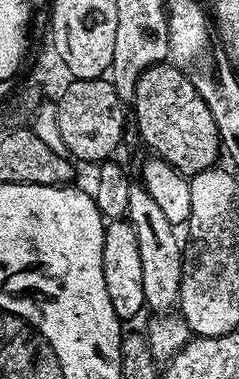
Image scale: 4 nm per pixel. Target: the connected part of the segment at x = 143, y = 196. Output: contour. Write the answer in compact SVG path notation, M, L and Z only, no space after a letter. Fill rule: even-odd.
M139 182L132 183L129 190L129 210L125 218L137 233L137 246L141 253L141 282L145 285L145 305L148 309L152 308L152 313L155 314L170 313L179 303L179 291L183 281L183 265L185 263L185 248L183 256L183 248L179 245L179 236L175 233L178 232L176 225L171 224L169 218L165 218L164 212L157 207L157 201L149 194L149 190L145 190L142 183Z

